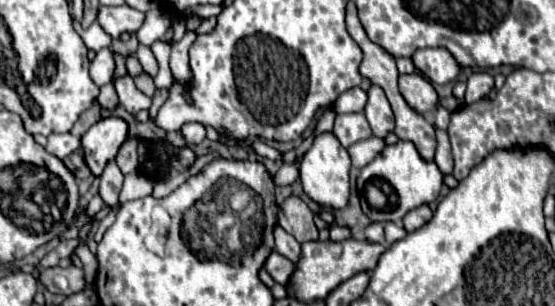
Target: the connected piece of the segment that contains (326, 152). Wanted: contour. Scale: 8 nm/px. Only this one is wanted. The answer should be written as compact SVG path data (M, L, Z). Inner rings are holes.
M322 133L314 139L314 145L304 153L300 163L300 181L304 193L322 209L344 209L350 197L350 157L332 133Z

